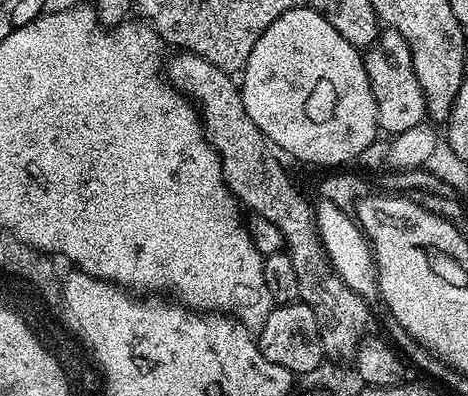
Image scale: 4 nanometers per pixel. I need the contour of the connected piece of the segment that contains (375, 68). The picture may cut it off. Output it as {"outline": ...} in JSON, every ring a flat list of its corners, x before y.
{"outline":[[384,29,375,39,375,45,366,47,363,63,369,76,369,84,373,88,373,100,377,104,379,129,384,135,394,136,409,132,409,128,425,121,425,96,421,92,417,72,413,72,411,49,409,44,405,44,405,36,401,36,401,32]]}

